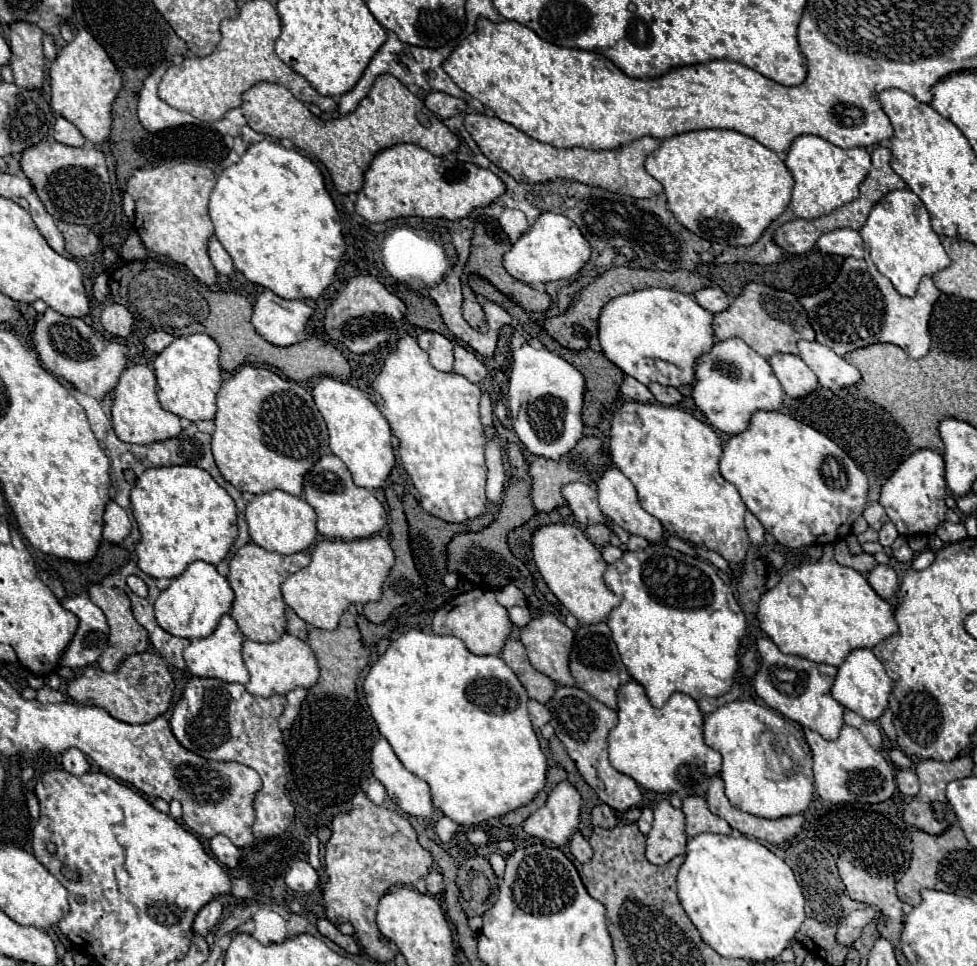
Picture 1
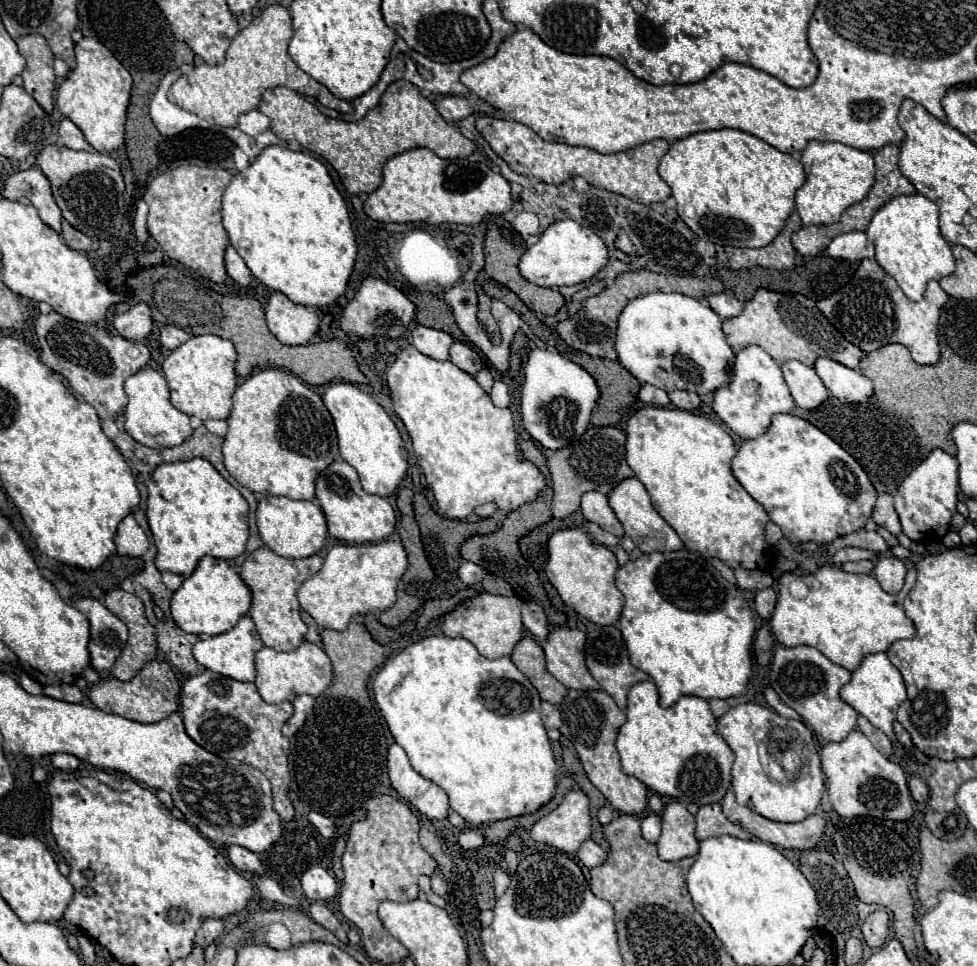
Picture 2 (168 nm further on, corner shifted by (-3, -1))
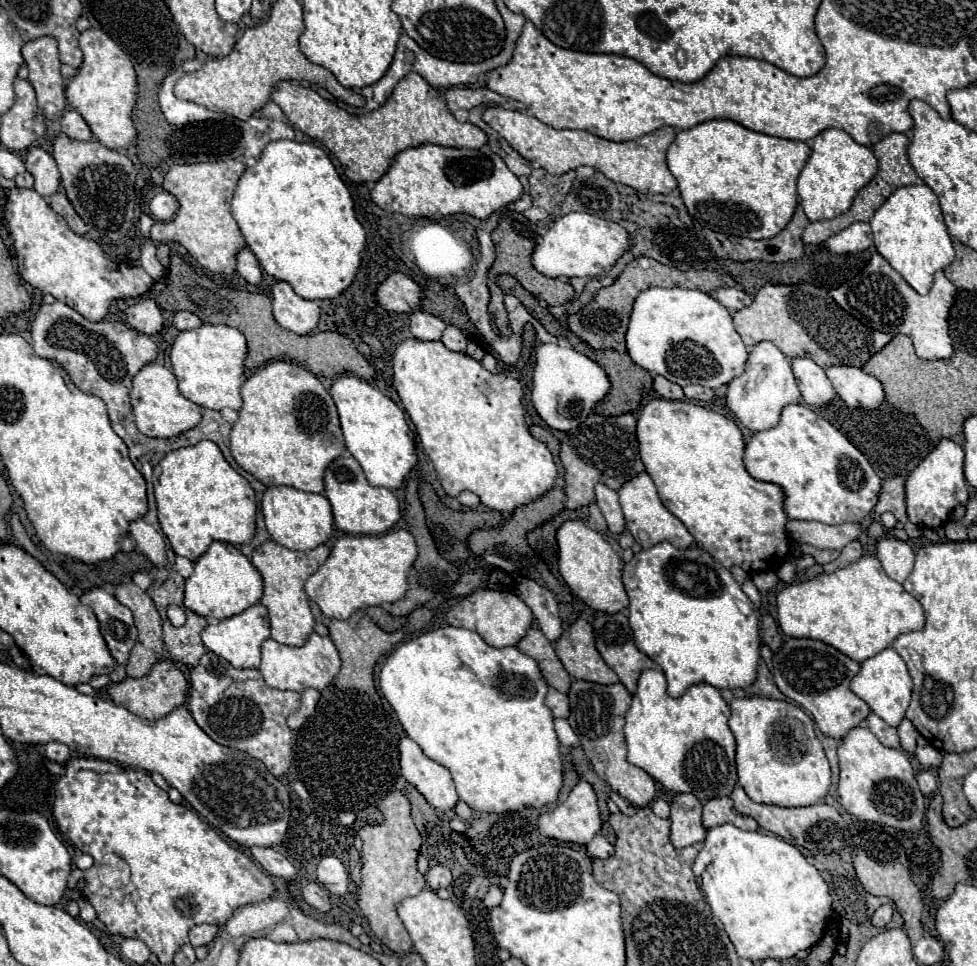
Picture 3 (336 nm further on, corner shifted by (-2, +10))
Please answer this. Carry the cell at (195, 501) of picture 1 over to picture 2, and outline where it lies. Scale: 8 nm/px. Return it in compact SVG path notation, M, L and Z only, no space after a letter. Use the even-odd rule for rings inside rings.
M205 458L161 464L149 482L147 520L157 546L155 566L161 572L189 576L203 556L237 558L249 538L249 504Z

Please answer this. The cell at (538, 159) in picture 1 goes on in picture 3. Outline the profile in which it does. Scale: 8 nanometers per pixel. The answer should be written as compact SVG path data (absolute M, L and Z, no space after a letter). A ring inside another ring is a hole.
M488 107L484 111L482 119L502 139L506 139L510 143L510 147L514 151L518 151L526 161L540 163L540 167L544 167L550 175L562 175L580 165L588 165L588 167L594 167L596 171L604 173L610 181L628 185L642 193L664 193L666 195L676 187L676 179L672 177L672 173L668 171L668 165L666 165L666 149L676 137L676 131L672 127L660 127L654 133L642 135L634 141L614 143L614 141L596 137L588 131L570 131L570 129L556 131L532 115L508 111L502 107Z

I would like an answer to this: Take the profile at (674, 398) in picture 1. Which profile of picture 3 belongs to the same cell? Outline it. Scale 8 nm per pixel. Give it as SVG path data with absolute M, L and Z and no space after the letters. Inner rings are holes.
M686 385L684 395L686 399L692 399L692 401L712 401L714 399L714 391L702 385Z

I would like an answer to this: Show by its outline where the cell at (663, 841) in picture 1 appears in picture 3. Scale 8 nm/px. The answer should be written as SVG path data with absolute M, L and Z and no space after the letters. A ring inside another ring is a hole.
M680 793L670 805L670 841L674 847L688 847L704 841L706 829L702 825L702 805L692 793Z

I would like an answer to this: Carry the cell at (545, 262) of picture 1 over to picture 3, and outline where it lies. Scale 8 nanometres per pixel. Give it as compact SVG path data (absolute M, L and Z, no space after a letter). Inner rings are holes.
M568 213L556 219L538 239L532 251L532 265L546 277L596 277L608 271L628 245L628 233L614 221L590 213Z

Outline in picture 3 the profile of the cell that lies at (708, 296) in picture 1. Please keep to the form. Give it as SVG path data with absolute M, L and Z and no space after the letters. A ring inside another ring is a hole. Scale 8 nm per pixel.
M722 287L712 293L728 311L738 311L752 303L752 299L740 287Z

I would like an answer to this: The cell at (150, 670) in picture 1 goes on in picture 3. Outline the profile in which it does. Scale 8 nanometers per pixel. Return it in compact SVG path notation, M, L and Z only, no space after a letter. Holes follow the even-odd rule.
M168 659L168 661L154 663L152 669L150 669L150 673L144 675L144 677L138 677L138 679L126 677L120 683L110 683L106 687L106 693L108 693L108 697L118 707L124 707L124 709L132 711L138 717L156 721L156 719L168 715L170 711L174 711L176 707L180 707L180 705L186 703L186 697L188 697L188 681L186 681L184 673L174 665L174 661Z

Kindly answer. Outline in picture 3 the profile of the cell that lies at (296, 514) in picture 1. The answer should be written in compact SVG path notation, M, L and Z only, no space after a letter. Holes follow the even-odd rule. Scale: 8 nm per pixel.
M268 487L262 497L262 515L272 539L288 549L308 551L328 541L332 533L332 509L330 501L318 493L306 493L292 487Z

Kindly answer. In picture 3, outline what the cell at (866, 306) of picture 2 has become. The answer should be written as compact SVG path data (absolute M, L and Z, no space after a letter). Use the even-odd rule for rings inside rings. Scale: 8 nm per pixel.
M878 253L872 255L868 265L852 277L848 283L832 289L828 293L846 313L860 319L870 329L898 335L904 333L912 339L916 355L920 359L948 359L952 357L952 339L948 335L948 311L956 295L956 287L946 279L942 271L934 275L932 289L926 295L916 293L898 271L890 267L890 263Z

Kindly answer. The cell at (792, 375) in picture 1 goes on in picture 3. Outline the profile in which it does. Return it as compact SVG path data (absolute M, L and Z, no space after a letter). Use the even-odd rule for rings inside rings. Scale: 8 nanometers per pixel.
M808 357L792 359L792 371L796 377L796 385L802 393L802 399L808 405L820 407L834 399L836 391L832 389L832 383L828 381L824 369L818 367L812 359Z

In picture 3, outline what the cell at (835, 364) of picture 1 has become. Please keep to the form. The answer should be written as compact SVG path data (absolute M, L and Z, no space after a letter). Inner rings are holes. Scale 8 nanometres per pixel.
M832 365L826 367L826 375L832 381L838 397L850 407L876 409L884 399L884 389L880 381L860 367L852 365Z

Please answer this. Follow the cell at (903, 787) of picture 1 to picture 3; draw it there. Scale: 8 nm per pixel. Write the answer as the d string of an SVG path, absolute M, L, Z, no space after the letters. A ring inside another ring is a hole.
M922 771L922 773L918 773L916 775L916 779L918 779L918 785L920 785L920 791L926 795L926 797L930 797L934 791L936 791L936 777L930 773L930 771Z

